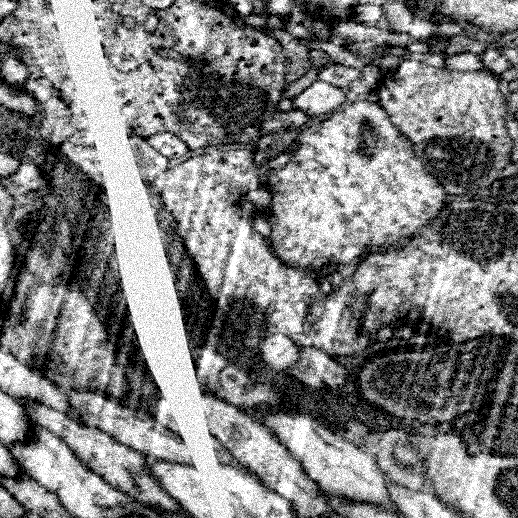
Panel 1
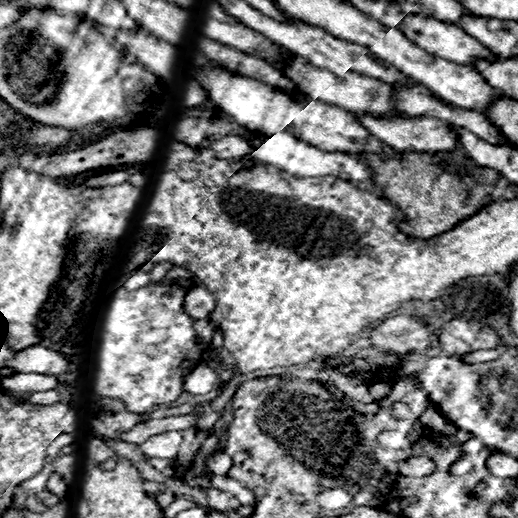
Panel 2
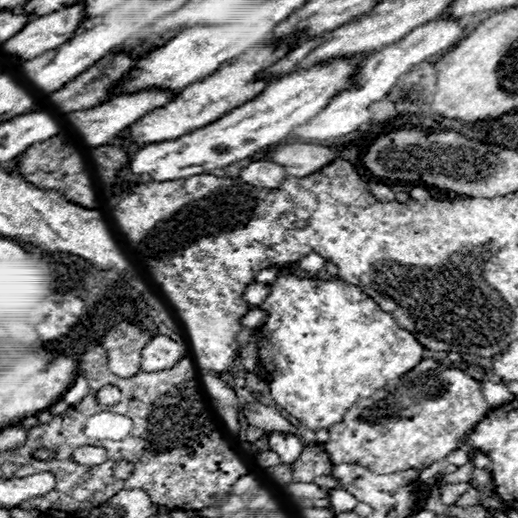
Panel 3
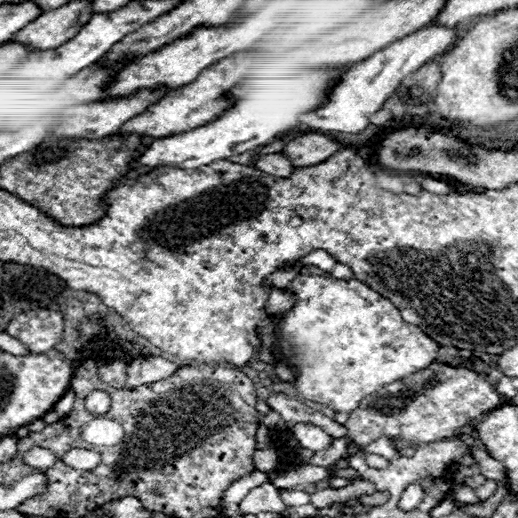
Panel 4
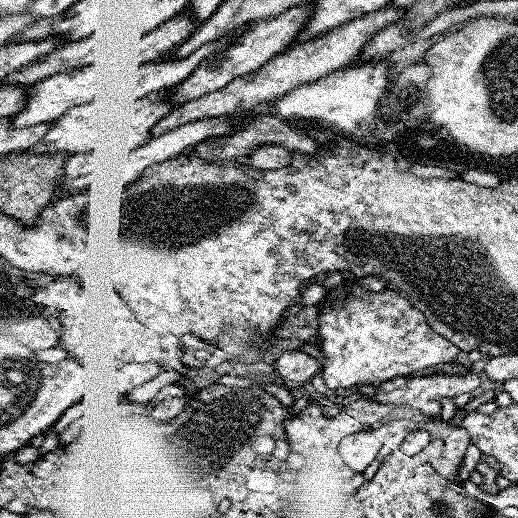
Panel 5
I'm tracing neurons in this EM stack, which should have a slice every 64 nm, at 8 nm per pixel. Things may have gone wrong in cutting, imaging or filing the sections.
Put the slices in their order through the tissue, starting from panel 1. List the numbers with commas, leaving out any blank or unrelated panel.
1, 3, 4, 2, 5

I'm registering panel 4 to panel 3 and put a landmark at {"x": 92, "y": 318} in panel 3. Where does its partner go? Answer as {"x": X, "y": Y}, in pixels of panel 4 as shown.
{"x": 75, "y": 330}

